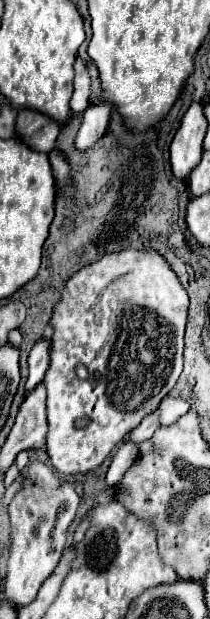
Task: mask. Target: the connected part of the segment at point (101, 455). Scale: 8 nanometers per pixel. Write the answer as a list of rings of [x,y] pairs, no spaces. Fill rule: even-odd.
[[[153,249],[149,251],[119,251],[109,253],[101,257],[99,261],[91,263],[89,267],[81,269],[77,275],[73,275],[67,281],[60,301],[53,309],[51,325],[53,325],[53,337],[51,337],[51,365],[43,379],[47,387],[47,455],[51,459],[51,465],[61,475],[79,475],[79,473],[91,473],[99,469],[99,465],[105,461],[105,457],[111,453],[115,445],[119,445],[127,433],[131,433],[149,413],[153,413],[161,399],[175,387],[181,369],[183,369],[183,333],[187,323],[187,307],[189,297],[187,291],[181,287],[177,275],[171,271],[165,257]],[[127,309],[135,309],[139,325],[139,339],[137,349],[133,349],[131,357],[127,359],[127,373],[125,377],[101,377],[95,383],[81,381],[77,377],[77,365],[89,367],[89,363],[95,359],[95,353],[105,345],[111,327],[115,325],[117,317],[121,317]],[[89,417],[89,425],[85,429],[71,429],[73,419]]]

